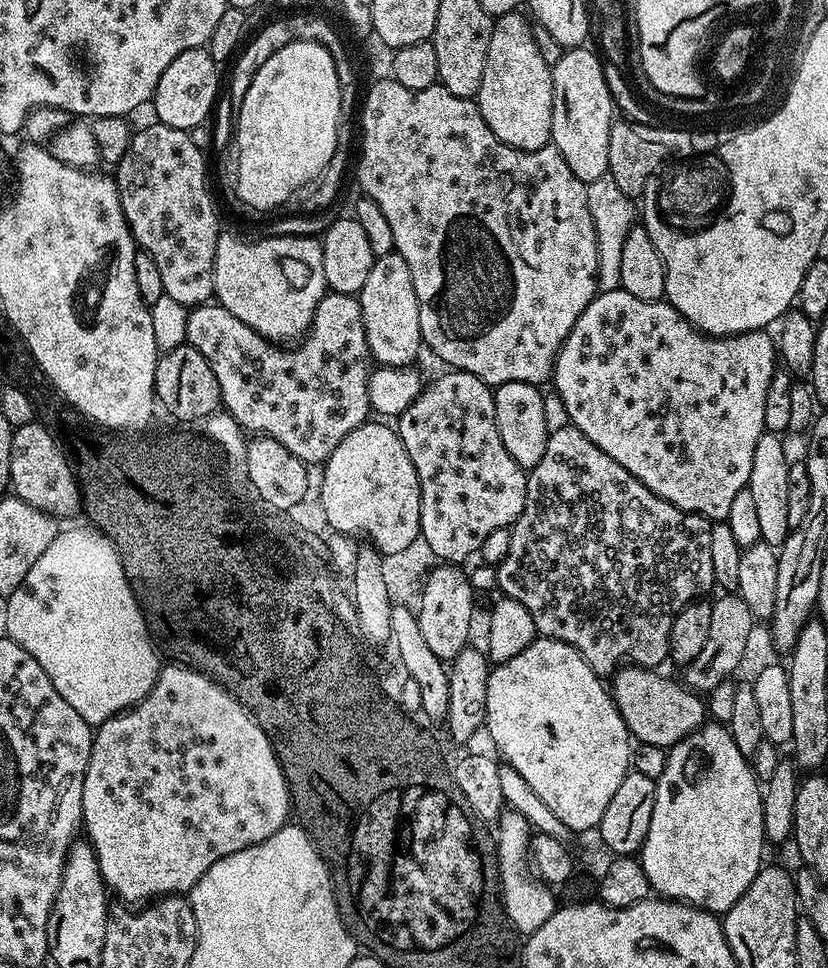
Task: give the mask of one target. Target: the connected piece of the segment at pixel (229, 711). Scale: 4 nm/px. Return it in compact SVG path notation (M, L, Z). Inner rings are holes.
M172 662L161 667L150 694L137 704L117 712L105 724L95 729L92 737L92 753L84 771L82 782L82 802L80 814L83 831L88 831L87 843L91 845L97 858L100 876L109 889L112 888L164 888L160 890L190 890L210 865L222 858L265 840L283 828L290 816L288 784L276 761L276 752L272 749L264 731L256 724L256 719L244 705L220 687L211 676L196 671L179 662Z

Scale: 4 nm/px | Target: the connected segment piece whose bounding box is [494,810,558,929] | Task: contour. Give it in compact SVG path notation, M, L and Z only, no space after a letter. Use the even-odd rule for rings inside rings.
M504 810L499 813L498 825L500 824L500 833L497 831L494 836L496 846L496 863L498 865L498 884L502 889L502 903L504 911L511 913L512 920L520 928L536 928L546 922L558 907L558 901L552 897L553 889L545 884L543 880L537 878L530 867L530 841L534 835L533 829L528 824L522 814L513 810Z

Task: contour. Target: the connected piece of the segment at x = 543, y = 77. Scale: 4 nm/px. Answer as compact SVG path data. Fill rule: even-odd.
M519 11L507 12L493 23L488 65L484 67L484 81L480 84L478 103L490 130L494 130L498 139L524 152L533 152L549 147L552 140L552 125L558 116L558 93L552 81L552 65L536 44L533 25L528 25L520 15Z

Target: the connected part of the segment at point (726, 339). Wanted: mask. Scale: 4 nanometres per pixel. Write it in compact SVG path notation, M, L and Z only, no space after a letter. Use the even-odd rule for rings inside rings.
M613 286L609 292L601 291L586 306L564 340L560 353L556 355L556 365L552 367L551 383L556 383L555 395L566 406L571 427L582 430L594 446L598 446L614 462L618 462L634 478L641 480L655 496L662 497L684 513L705 516L709 522L727 521L731 502L738 492L748 486L750 470L754 466L754 450L765 435L766 394L770 390L772 376L778 371L778 344L768 337L767 331L743 332L737 336L706 336L682 315L673 304L664 300L643 300L634 298L624 288Z

